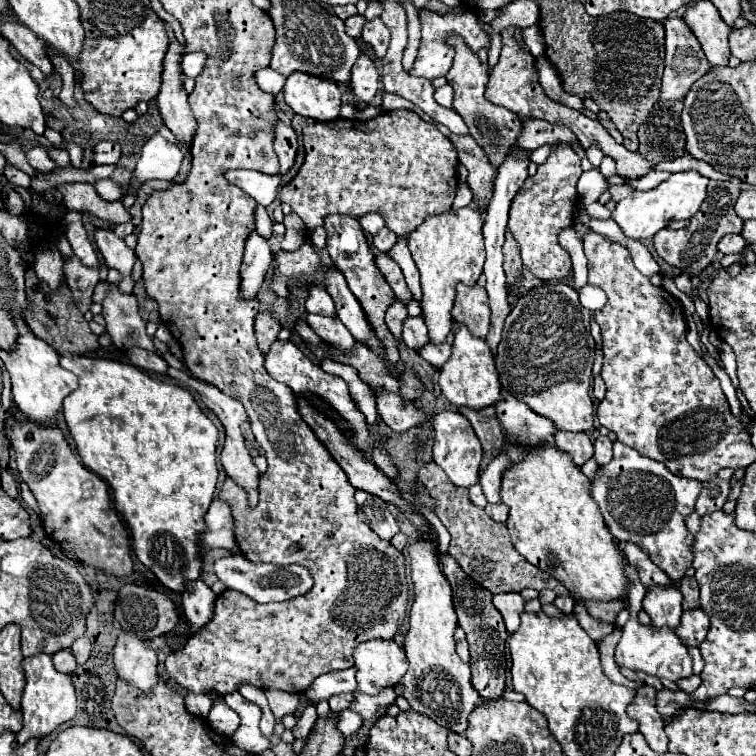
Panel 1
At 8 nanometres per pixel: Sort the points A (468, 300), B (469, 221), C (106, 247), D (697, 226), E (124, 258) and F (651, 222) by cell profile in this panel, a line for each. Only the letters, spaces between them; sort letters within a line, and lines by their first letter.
A
B
C E
D
F

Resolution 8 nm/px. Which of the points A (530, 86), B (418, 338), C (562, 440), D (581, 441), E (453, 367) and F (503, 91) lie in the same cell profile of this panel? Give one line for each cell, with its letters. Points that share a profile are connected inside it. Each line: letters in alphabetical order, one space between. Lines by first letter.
A F
B
C D
E

